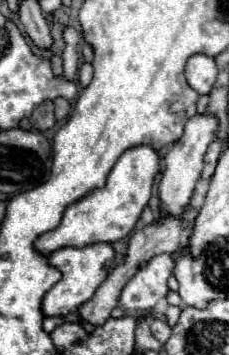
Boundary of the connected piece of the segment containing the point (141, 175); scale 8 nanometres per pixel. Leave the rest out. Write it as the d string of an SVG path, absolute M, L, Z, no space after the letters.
M143 145L143 147L133 147L133 149L125 151L119 157L119 161L115 163L115 167L111 169L107 183L103 187L93 189L83 199L71 203L65 209L59 227L55 227L55 229L39 235L39 239L35 239L35 243L33 243L35 251L39 251L41 255L51 255L53 251L63 249L63 247L115 243L115 241L127 237L133 231L143 207L149 203L153 177L159 169L161 169L159 155L151 147Z

